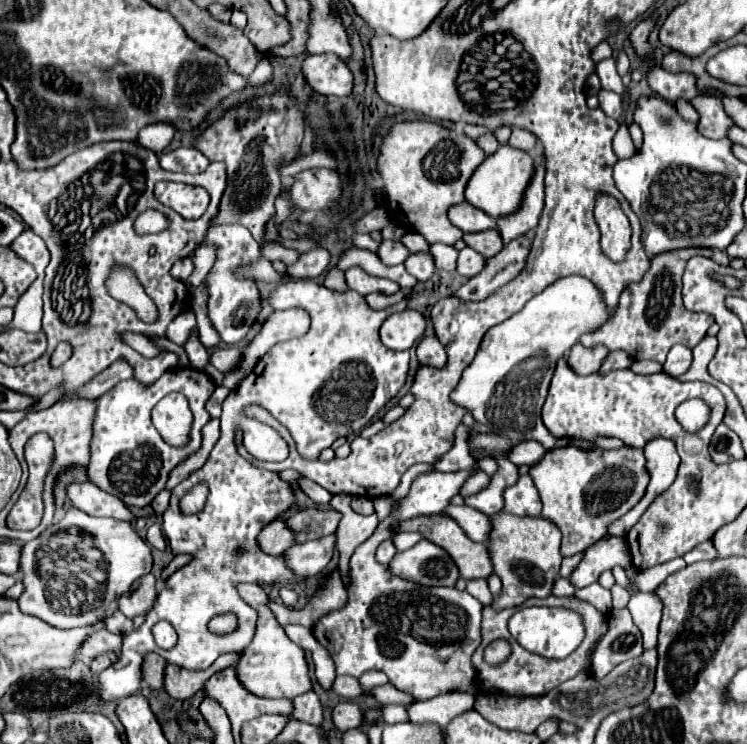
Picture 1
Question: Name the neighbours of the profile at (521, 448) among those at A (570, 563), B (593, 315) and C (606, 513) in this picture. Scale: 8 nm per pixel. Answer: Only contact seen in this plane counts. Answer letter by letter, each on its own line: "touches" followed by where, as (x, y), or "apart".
A: apart
B: touches (532, 440)
C: touches (539, 460)

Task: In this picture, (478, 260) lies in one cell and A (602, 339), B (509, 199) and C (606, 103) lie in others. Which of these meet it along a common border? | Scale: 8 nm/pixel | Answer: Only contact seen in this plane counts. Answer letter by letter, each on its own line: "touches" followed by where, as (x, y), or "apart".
A: apart
B: apart
C: apart

